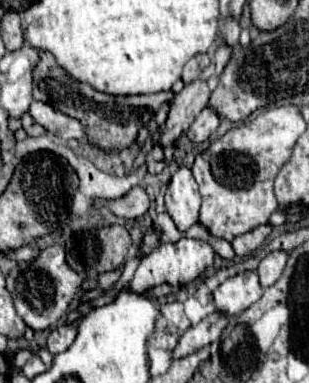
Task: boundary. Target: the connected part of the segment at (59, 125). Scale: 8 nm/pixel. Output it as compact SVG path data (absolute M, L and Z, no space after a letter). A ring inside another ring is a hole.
M33 100L31 108L29 108L29 114L31 114L33 120L39 122L43 128L47 128L49 132L53 132L53 134L57 134L57 136L61 136L61 138L65 138L65 140L69 140L69 138L81 140L81 138L85 136L83 126L81 126L77 120L73 120L73 118L69 118L69 116L57 112L57 110L53 110L53 108L51 108L49 104L45 104L45 102Z

